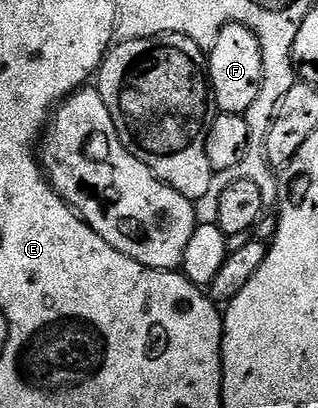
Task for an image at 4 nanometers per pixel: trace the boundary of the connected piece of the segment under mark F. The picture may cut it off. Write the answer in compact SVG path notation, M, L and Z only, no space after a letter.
M240 24L225 25L217 34L214 44L209 49L209 55L207 56L207 74L211 86L214 107L220 113L228 112L234 116L246 114L249 106L253 106L253 102L257 102L257 94L261 90L261 82L263 81L261 46L259 45L259 39L253 34L253 30L249 30Z

